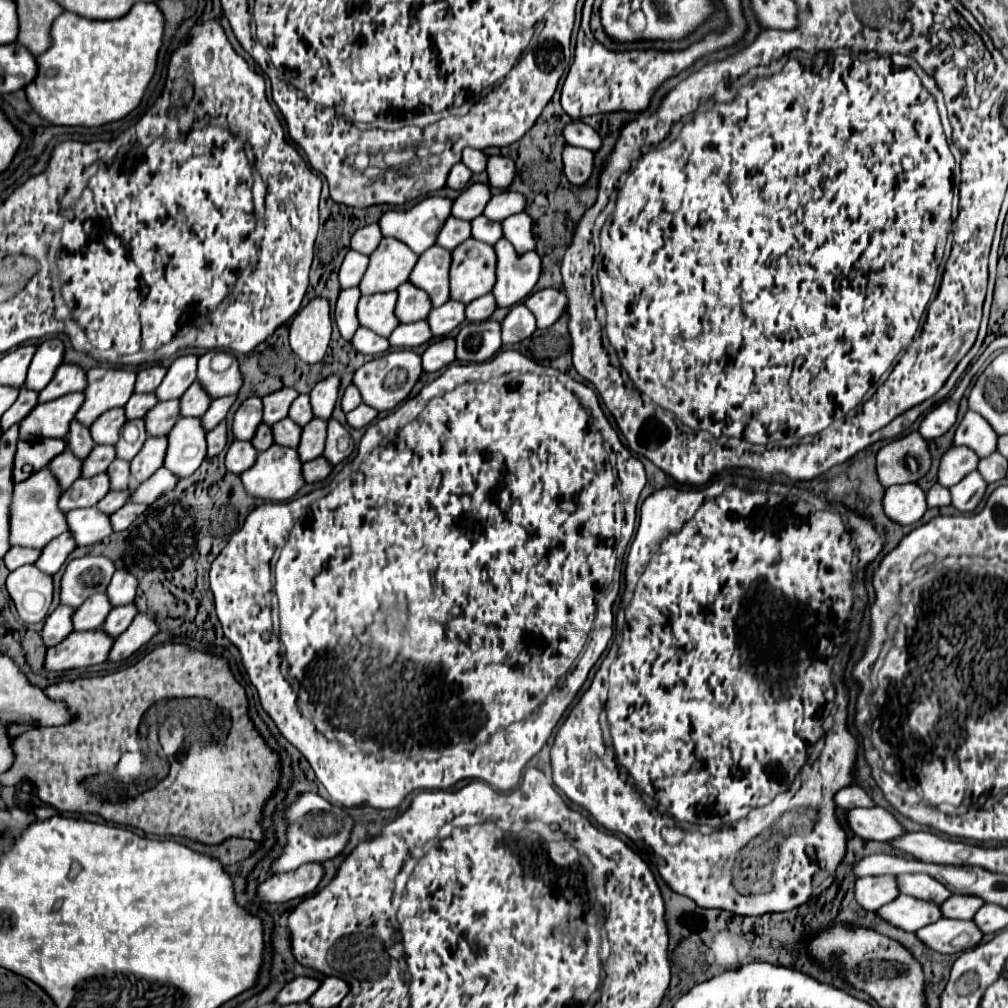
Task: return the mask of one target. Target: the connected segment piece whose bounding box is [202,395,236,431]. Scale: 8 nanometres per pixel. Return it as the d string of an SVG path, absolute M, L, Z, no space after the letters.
M236 395L214 399L214 403L210 405L210 411L206 411L206 415L202 415L202 423L206 425L206 431L214 429L228 415L230 407L234 405L234 401L236 401Z

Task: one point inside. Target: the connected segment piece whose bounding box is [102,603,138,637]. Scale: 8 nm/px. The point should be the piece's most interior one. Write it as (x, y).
(119, 620)

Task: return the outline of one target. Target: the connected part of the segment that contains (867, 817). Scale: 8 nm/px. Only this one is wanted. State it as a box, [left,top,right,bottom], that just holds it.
[848,807,908,841]

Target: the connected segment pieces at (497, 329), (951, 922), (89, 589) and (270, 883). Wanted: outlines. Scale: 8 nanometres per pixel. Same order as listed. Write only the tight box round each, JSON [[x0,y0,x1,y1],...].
[[456,319,502,363],[916,917,984,953],[60,555,114,607],[258,863,324,903]]

